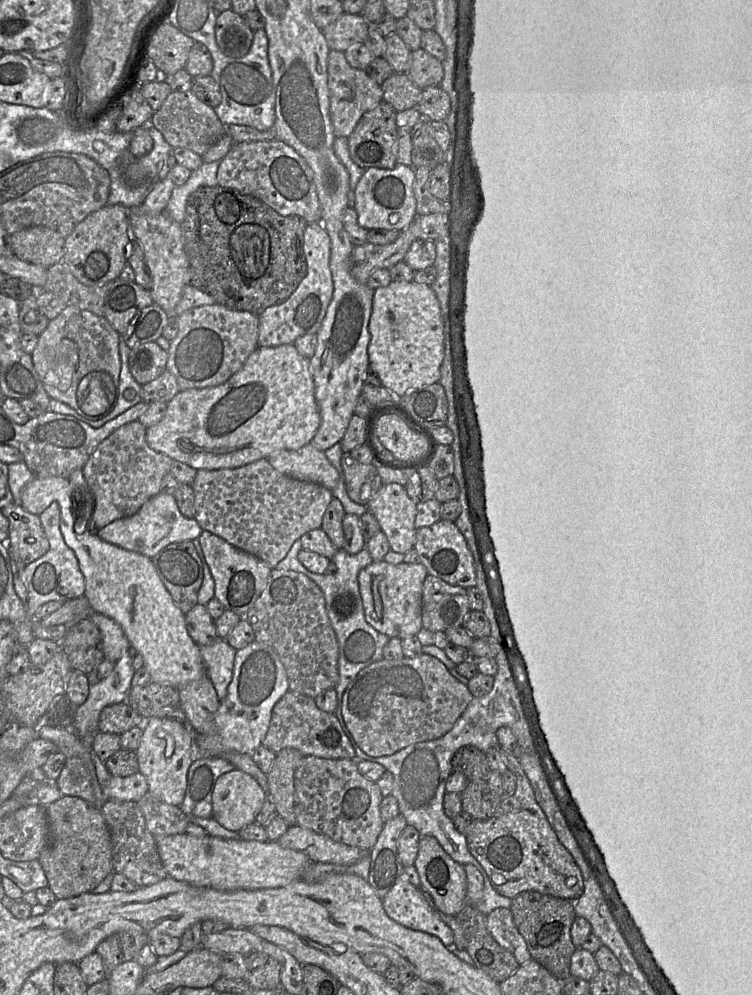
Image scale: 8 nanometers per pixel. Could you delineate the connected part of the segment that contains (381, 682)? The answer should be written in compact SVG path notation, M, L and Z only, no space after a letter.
M422 653L414 658L382 658L360 670L344 691L342 715L360 749L369 756L381 757L392 755L409 745L445 735L472 699L473 695L467 685L453 677L440 660Z

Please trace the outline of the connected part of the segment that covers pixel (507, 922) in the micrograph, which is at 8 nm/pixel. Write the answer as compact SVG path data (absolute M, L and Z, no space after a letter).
M497 908L486 916L487 930L494 940L511 952L519 965L532 960L526 942L513 922L508 908Z

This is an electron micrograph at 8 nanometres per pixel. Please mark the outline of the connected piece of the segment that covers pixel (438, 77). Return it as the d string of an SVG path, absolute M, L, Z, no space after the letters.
M420 48L412 52L410 67L405 74L408 74L420 89L439 86L444 76L442 61Z

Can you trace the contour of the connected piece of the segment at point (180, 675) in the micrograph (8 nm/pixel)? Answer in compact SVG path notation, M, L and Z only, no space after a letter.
M35 476L23 488L20 505L27 512L40 515L52 502L58 503L60 531L78 559L91 612L103 614L121 626L130 645L141 653L151 682L179 688L199 679L206 673L200 647L188 634L185 614L173 601L152 559L103 541L89 533L86 524L78 526L73 490L68 478Z

